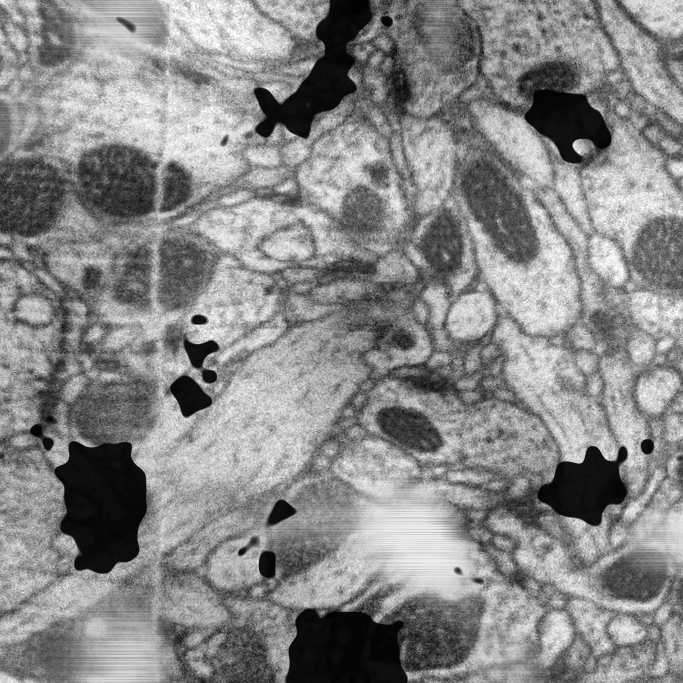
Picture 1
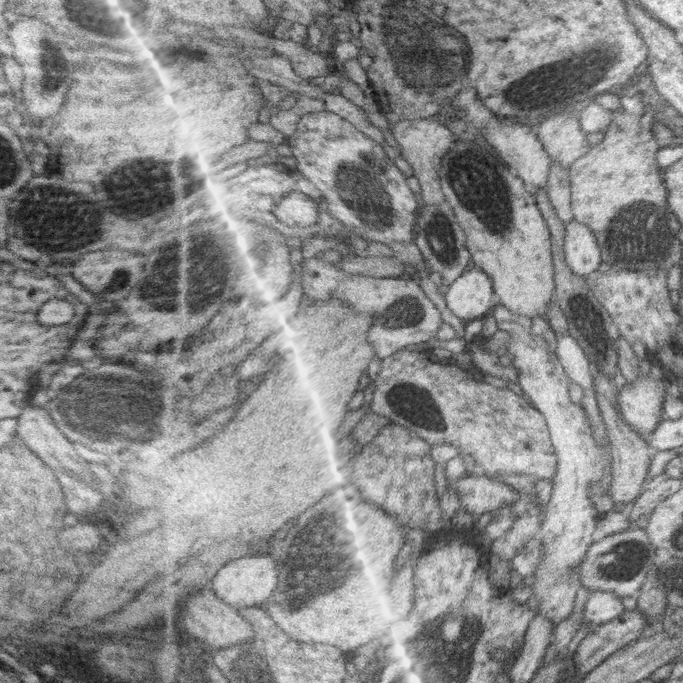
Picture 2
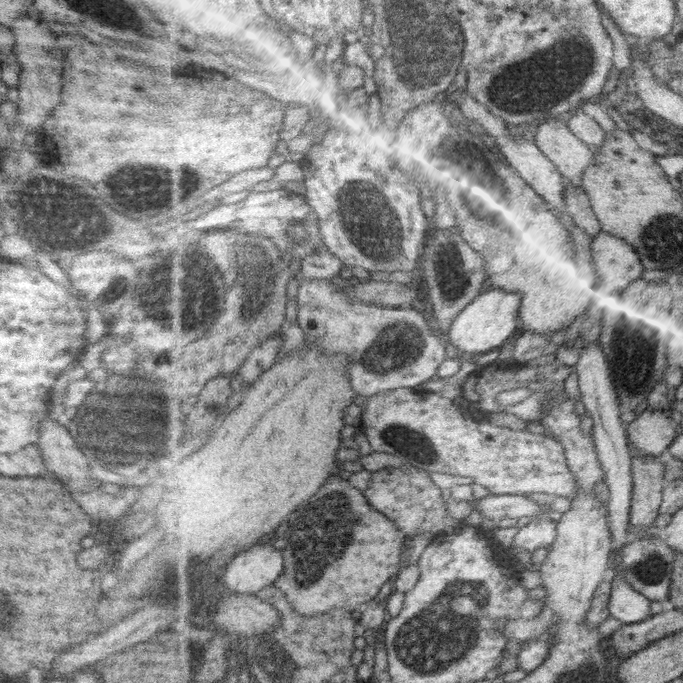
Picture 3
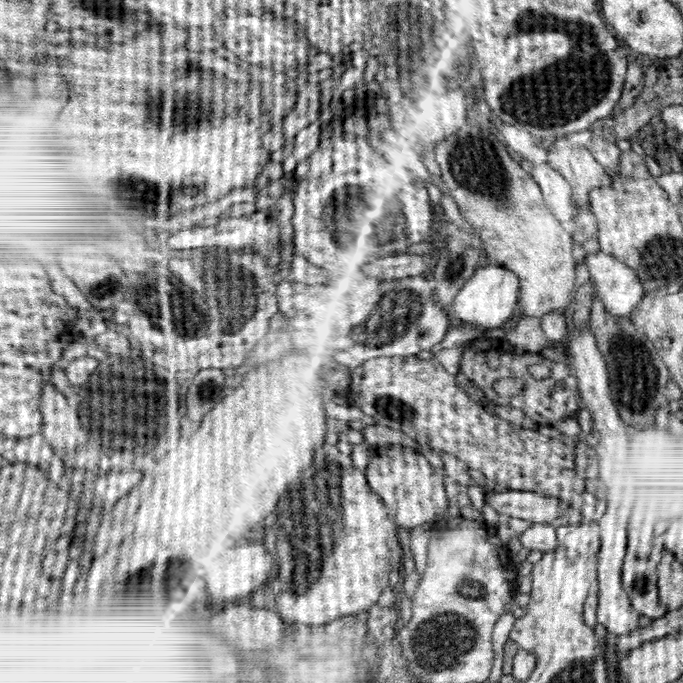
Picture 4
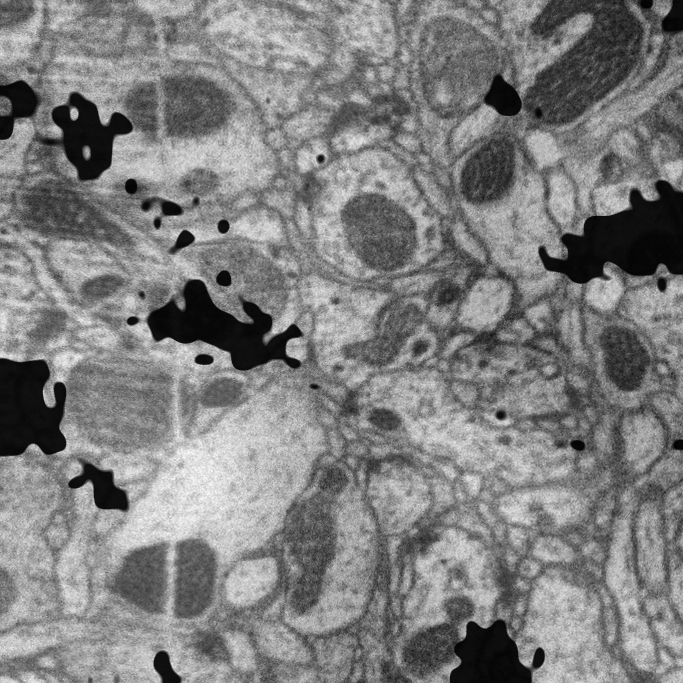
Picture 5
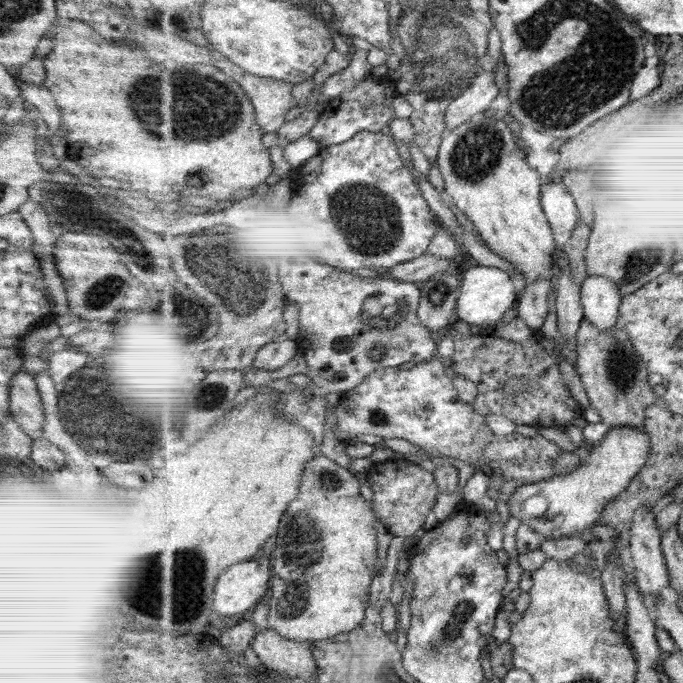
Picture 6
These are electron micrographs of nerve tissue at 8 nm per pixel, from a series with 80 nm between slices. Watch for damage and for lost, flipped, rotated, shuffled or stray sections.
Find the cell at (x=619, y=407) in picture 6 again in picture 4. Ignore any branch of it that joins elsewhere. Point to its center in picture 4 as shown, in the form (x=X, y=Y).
(x=639, y=376)

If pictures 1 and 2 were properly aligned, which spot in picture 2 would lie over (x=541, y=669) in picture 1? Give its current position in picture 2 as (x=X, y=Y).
(x=527, y=673)

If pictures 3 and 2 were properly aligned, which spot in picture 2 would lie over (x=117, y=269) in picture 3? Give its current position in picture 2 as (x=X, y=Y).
(x=120, y=266)

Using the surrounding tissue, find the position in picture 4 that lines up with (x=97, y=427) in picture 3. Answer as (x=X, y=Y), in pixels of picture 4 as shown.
(x=103, y=407)

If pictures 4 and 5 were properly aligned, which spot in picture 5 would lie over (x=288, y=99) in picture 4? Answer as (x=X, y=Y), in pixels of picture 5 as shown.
(x=291, y=95)

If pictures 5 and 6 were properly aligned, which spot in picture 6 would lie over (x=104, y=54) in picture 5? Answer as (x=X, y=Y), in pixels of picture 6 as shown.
(x=111, y=44)

